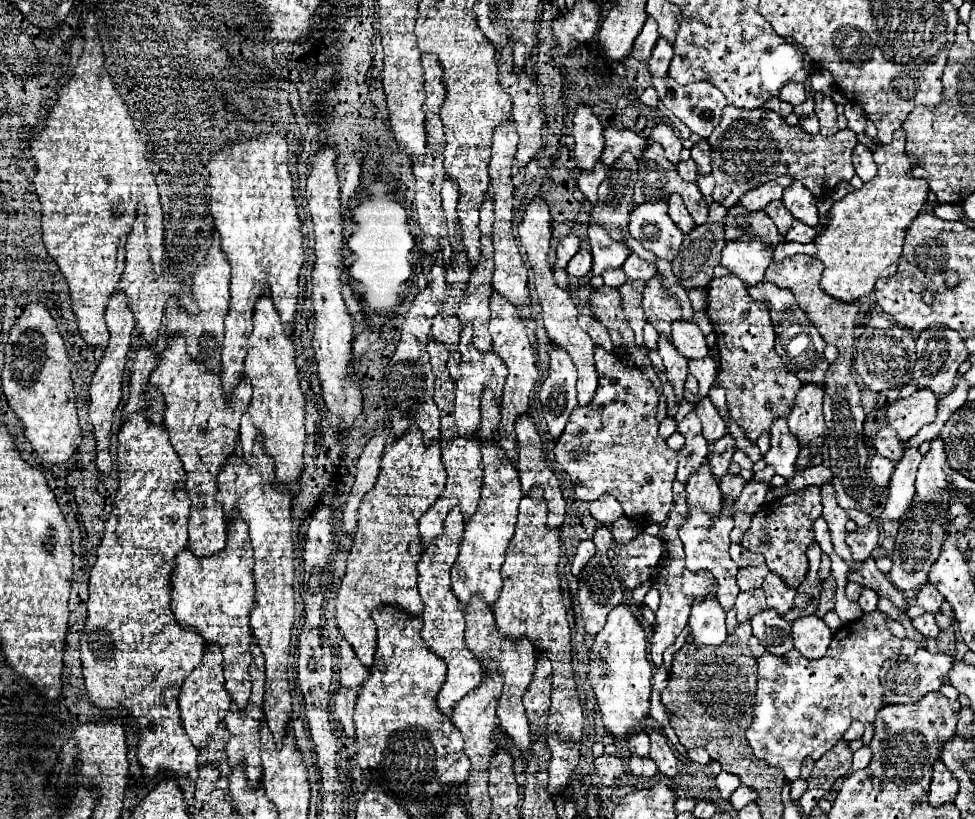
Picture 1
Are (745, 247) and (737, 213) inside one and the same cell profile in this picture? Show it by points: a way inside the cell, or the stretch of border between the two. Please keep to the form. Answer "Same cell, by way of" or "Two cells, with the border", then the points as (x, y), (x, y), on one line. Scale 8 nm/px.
Two cells, with the border (727, 241), (736, 241), (743, 237), (756, 237), (759, 238), (766, 246), (769, 246), (773, 249)

